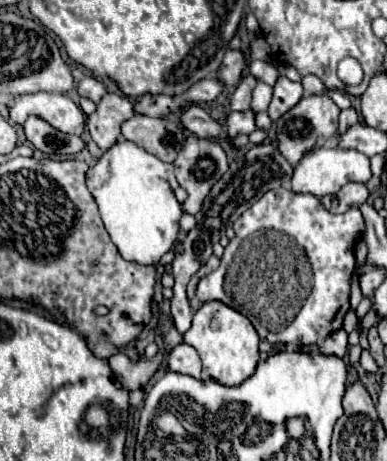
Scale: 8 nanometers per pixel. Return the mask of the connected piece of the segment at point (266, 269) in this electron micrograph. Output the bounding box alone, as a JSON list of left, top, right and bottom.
[192,189,364,345]

